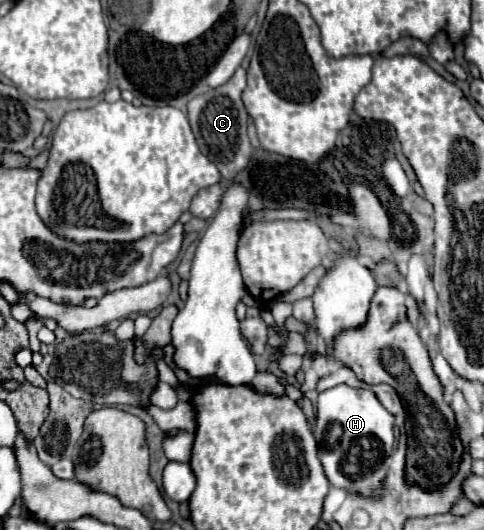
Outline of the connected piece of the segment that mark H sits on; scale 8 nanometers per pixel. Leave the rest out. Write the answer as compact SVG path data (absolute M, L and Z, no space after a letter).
M337 385L319 393L315 441L319 447L319 459L331 485L353 493L379 497L383 493L383 479L387 473L385 461L395 443L393 425L395 417L379 403L371 389Z

